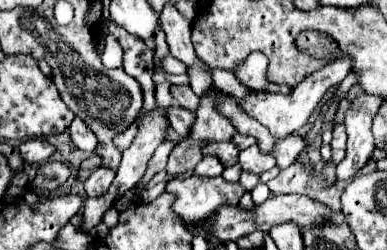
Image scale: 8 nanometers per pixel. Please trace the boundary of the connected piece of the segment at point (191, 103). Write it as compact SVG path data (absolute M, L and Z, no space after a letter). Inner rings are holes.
M187 84L185 86L171 86L171 94L175 96L179 106L183 106L191 112L195 112L195 108L199 106L199 96L195 96L193 90Z

